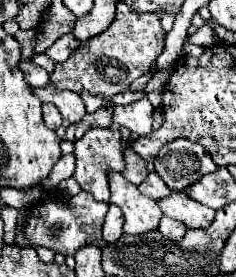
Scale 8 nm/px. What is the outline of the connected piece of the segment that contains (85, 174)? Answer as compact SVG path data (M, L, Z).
M93 127L89 129L79 141L75 141L75 181L81 185L83 191L91 193L95 201L109 203L109 171L123 171L125 169L125 159L123 159L123 147L121 147L121 133L117 129L101 129Z

